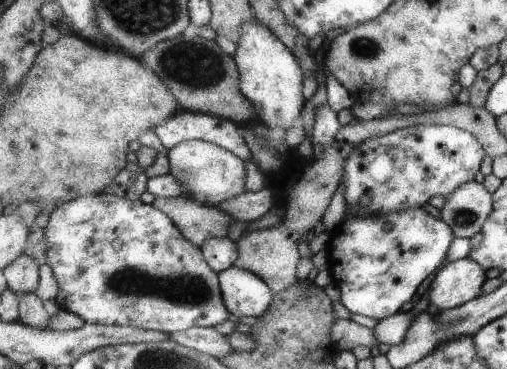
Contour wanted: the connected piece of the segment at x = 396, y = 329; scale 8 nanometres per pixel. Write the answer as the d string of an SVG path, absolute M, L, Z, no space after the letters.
M425 291L421 295L420 300L414 304L412 310L406 312L400 310L397 314L394 314L389 318L377 320L372 328L372 331L376 334L377 341L389 346L402 343L406 337L406 332L408 331L412 320L417 316L417 313L428 308L428 300L429 294L428 291Z

